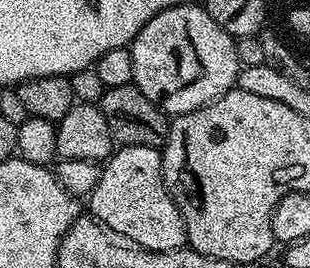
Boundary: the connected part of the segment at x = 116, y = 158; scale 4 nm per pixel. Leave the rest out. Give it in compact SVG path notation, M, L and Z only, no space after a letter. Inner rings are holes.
M123 146L105 159L102 175L88 196L89 213L111 234L143 250L180 250L187 245L186 225L162 175L162 155L152 146Z

